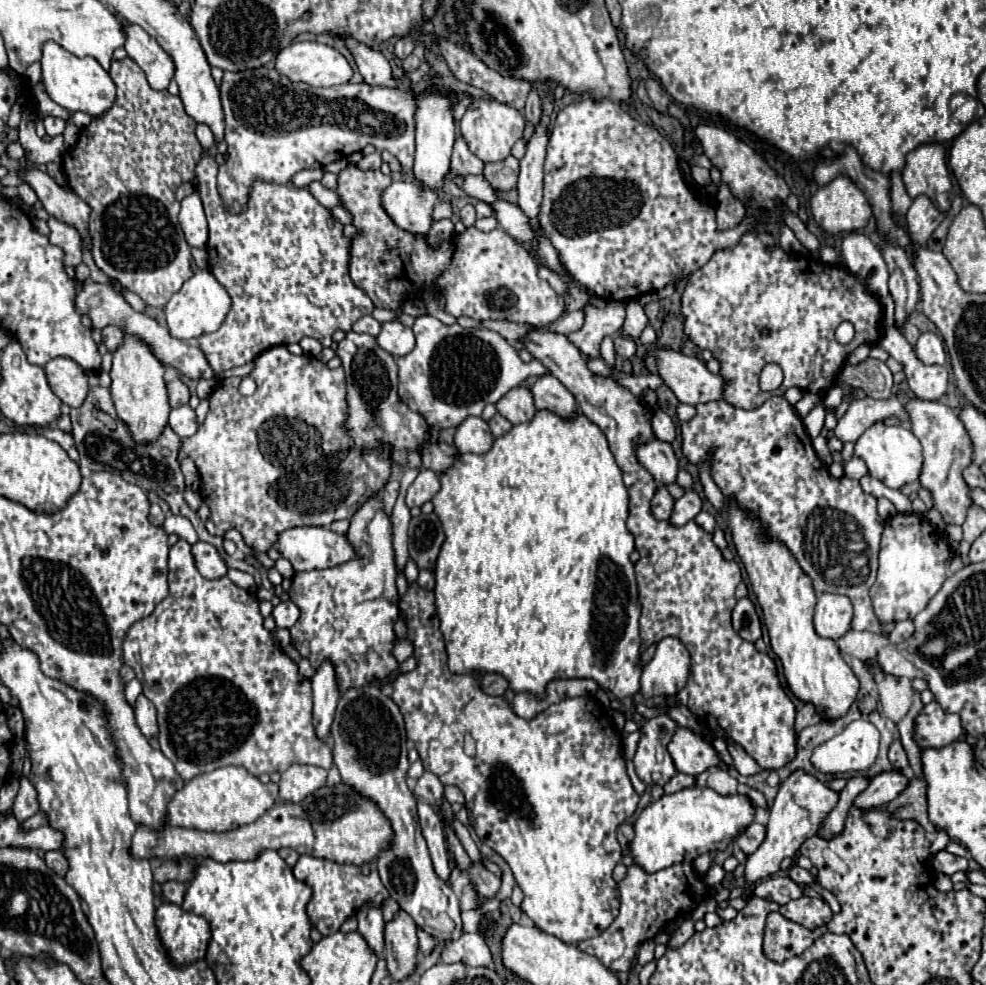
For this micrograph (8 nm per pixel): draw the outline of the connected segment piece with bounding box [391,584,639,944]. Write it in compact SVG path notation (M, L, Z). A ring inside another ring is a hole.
M409 584L407 594L399 600L399 610L403 614L403 620L405 620L407 628L409 628L407 638L413 644L413 656L417 660L417 668L415 668L413 676L397 676L393 680L391 698L401 708L401 714L405 718L407 738L411 738L411 742L415 744L415 748L417 748L421 760L423 760L425 770L435 772L435 776L439 776L439 780L443 784L455 784L463 792L463 796L467 800L465 808L467 808L467 812L471 812L471 826L475 828L477 836L509 864L517 886L523 890L521 910L535 922L537 928L541 928L543 932L553 934L553 936L557 936L557 938L561 938L563 942L569 942L569 944L577 944L579 940L599 936L613 922L613 914L611 914L609 900L601 894L601 890L597 888L597 885L604 885L604 877L612 877L615 866L621 862L621 846L619 846L619 840L617 840L617 828L637 810L637 804L639 804L639 794L633 790L631 780L629 780L627 770L625 770L625 758L621 754L621 736L619 736L619 732L613 728L609 716L599 706L599 702L595 698L583 698L583 696L581 698L567 698L559 704L551 704L547 708L547 712L537 714L533 720L523 720L523 718L515 716L515 712L511 710L511 706L505 698L487 696L479 690L479 678L475 678L475 674L465 676L465 674L451 674L447 670L447 652L445 652L443 634L439 630L439 618L435 614L435 596L433 596L431 590L423 590L419 584ZM465 732L471 732L471 736L475 738L475 754L473 756L467 756L463 752L463 734Z

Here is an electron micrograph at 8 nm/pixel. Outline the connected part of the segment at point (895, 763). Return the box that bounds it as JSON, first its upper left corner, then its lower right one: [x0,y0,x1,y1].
[889,740,909,770]

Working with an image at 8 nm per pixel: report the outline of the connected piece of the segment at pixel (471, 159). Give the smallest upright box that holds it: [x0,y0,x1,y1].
[451,138,483,176]

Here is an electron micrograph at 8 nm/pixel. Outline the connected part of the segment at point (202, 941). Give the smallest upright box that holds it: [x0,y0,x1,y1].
[155,902,211,966]

